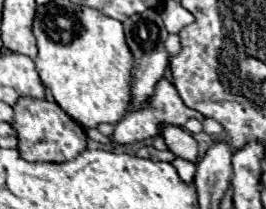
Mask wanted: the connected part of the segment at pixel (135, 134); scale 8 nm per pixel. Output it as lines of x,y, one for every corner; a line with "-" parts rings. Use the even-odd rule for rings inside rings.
160,78
160,80
156,82
156,86
154,86
154,94
146,100
146,104
144,104
140,110
130,110
130,112
126,114
126,118
116,124
116,130
114,130
114,134
112,134
110,140
112,140
114,144
118,144
118,146
144,142
144,140
150,140
150,138
154,138
154,136
158,136
162,126
170,124
170,126
180,126
180,128
182,128
182,126
186,124
186,120
190,120
190,118
198,118
198,120
202,122
205,117
200,114
200,112
184,106
184,102
182,102
176,86
174,86
168,78

